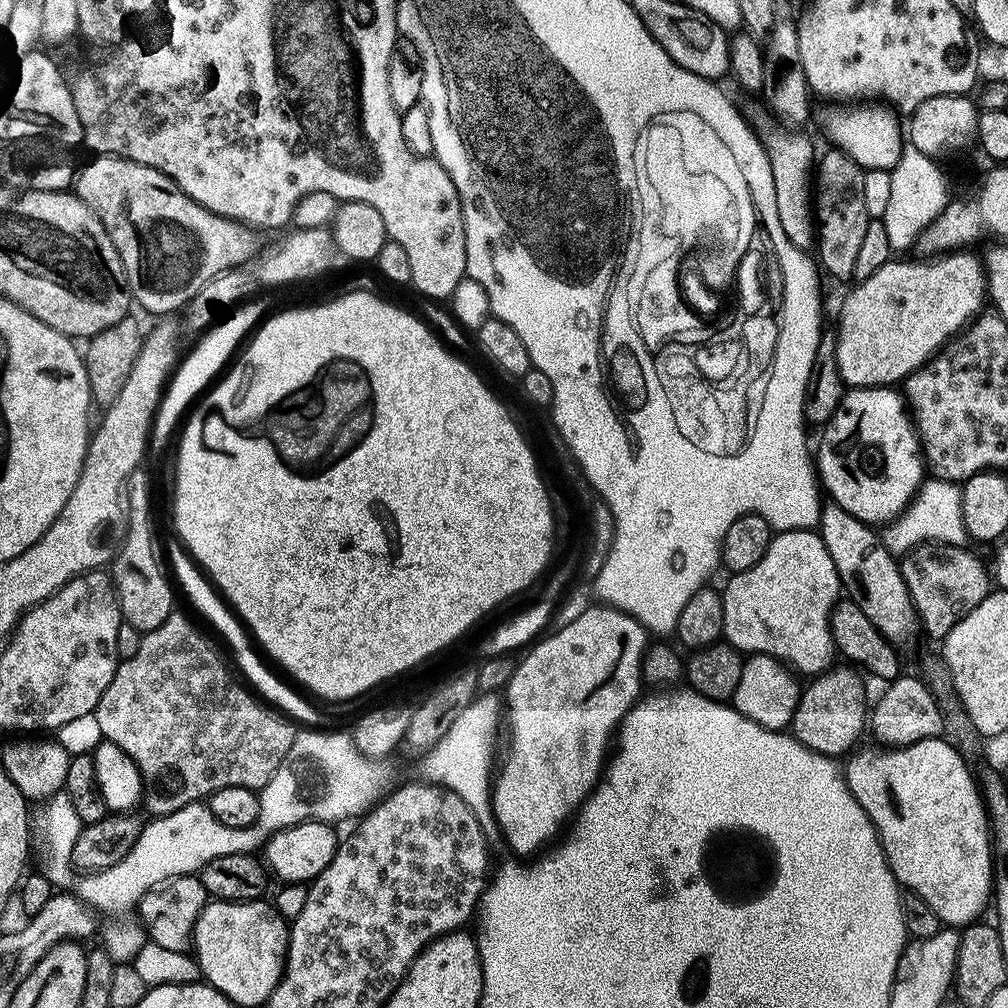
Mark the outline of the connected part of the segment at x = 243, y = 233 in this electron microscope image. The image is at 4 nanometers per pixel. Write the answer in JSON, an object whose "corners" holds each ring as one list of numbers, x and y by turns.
{"corners":[[96,154,91,158,93,160,81,172,79,169,75,173,74,195,83,204,89,204,102,226,106,226,106,234,110,234,110,242,114,242,118,258,122,258,132,299,146,311,176,312,179,308,181,311,212,279,243,266,261,254,261,233,257,229,206,210,157,168,125,160,122,156]]}

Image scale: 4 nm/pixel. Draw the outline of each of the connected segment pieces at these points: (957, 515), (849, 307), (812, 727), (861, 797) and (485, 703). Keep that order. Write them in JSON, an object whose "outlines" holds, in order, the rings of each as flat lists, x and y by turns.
{"outlines":[[[928,478,920,485,920,491,912,498,912,503,883,529,882,541,889,552,907,554,919,544,959,544,969,539,962,518,962,488,959,483,943,478]],[[957,250,925,260,893,258,882,266,882,270,874,270,870,278,855,285,856,289,840,304,840,325,834,328,836,361,845,385,854,388,899,385,980,315,986,304,986,277,981,257,970,253]],[[834,666,827,672,819,673,807,686,801,691,800,700,796,708,790,712,790,732,796,737,799,744,805,744,810,750,821,752,823,756,841,758,860,740,860,735,866,732,866,721,870,716,869,705,865,705,866,694,861,678,854,672,853,667,839,668]],[[933,738,930,740,916,740,912,744,903,746,892,746,887,750,880,750,877,756,869,758,865,764,856,768,856,773,850,776,850,787,856,801,864,807,864,812,872,820,876,827,876,835,880,838,880,846,884,850,884,856,888,859,888,866,896,878,897,885,909,888,921,896,923,903,935,912,938,920,948,926,967,926,979,921,984,912,984,907,989,907,990,897,994,892,994,857,992,855,992,841,990,839,990,816,986,811,985,801,982,799,981,789,972,781,968,773,965,757,961,756,953,744,948,743,944,738]],[[492,694,477,695,472,704,466,706,458,718,454,718,454,726,446,730,444,737,423,753,421,760,424,761,420,764,420,772,424,775,421,777,427,783,449,788,477,814,484,814,490,808,488,775,492,772,492,759,496,756,496,735,500,732,500,720,502,724,502,704,495,698]]]}

